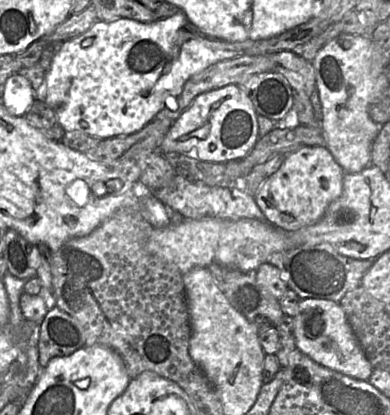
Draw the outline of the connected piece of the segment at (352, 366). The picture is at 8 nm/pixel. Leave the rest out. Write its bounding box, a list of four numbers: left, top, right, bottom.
[293,299,374,379]

